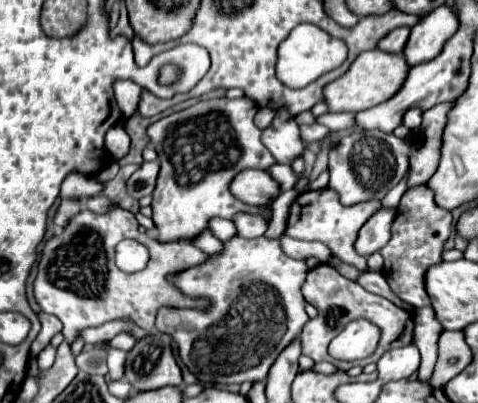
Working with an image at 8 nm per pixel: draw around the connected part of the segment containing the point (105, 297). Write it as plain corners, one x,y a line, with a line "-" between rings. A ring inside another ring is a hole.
113,208
107,214
85,210
65,226
61,236
51,238
45,244
35,278
35,298
45,312
57,316
63,322
63,334
69,342
75,340
81,328
101,326
109,320
131,318
137,326
153,330
157,310
163,306
197,310
209,308
207,298
185,296
169,280
169,276
199,266
209,258
211,254
199,250
193,244
157,244
155,238
139,232
139,224
129,210
-
125,238
137,240
149,250
151,258
143,272
125,274
115,266
115,246

